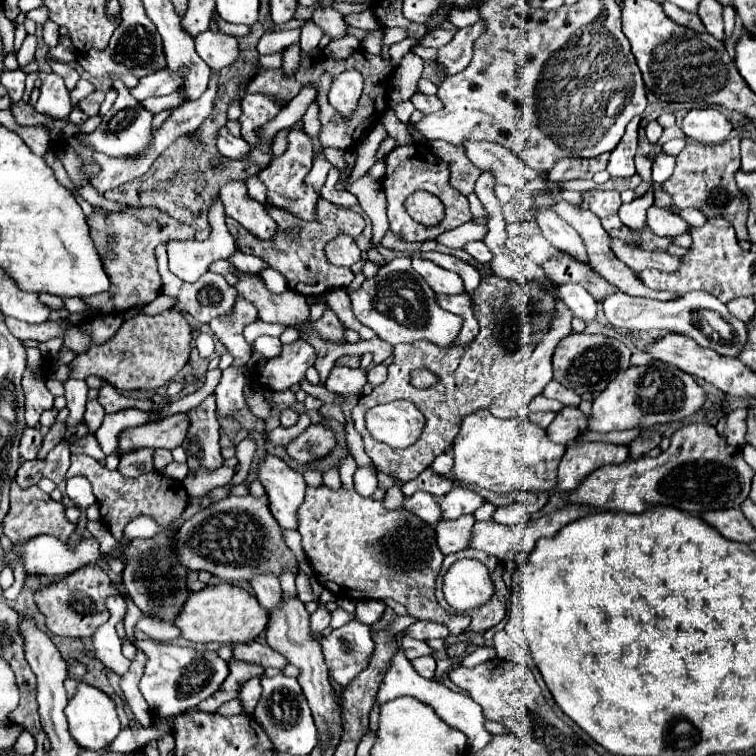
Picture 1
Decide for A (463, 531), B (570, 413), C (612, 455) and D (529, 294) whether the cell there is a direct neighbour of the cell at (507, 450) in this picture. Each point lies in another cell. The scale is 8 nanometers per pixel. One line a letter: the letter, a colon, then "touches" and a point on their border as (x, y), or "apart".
A: apart
B: touches (554, 441)
C: touches (556, 468)
D: touches (467, 415)

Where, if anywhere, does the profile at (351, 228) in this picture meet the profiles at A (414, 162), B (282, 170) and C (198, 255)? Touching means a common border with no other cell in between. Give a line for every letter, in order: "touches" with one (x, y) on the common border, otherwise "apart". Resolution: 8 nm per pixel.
A: apart
B: touches (295, 213)
C: touches (231, 235)

